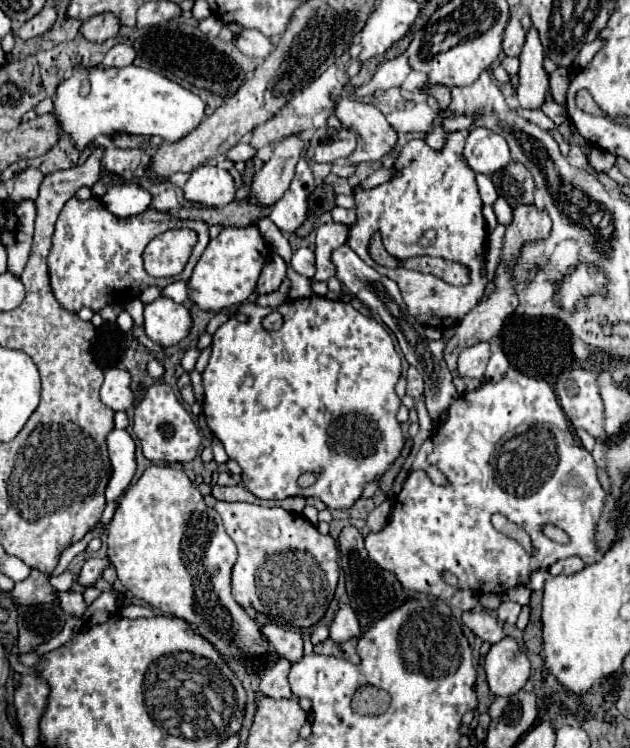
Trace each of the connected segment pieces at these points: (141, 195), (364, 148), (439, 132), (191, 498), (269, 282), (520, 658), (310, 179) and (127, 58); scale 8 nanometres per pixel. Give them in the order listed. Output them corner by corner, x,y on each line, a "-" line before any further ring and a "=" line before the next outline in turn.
124,182
110,186
108,192
102,196
102,202
112,214
126,218
144,212
152,202
152,194
136,182
=
338,98
336,118
344,126
348,126
358,138
358,148
348,156
348,162
352,164
380,160
398,142
396,130
388,124
384,114
372,104
362,104
350,98
=
436,124
436,126
432,128
432,132
426,136
426,142
430,144
430,148
434,148
434,150
442,150
442,146
444,146
444,138
446,138
446,130
442,130
442,126
=
148,466
140,480
124,490
108,526
106,544
108,558
128,592
162,614
186,620
196,630
202,626
202,636
226,662
254,662
264,668
270,644
230,594
236,544
182,470
=
272,256
268,264
264,264
262,274
258,278
258,294
268,294
278,290
282,280
286,278
286,262
282,256
=
504,638
492,644
484,658
484,670
494,696
512,696
524,688
530,662
514,638
=
300,158
296,166
296,176
290,184
290,188
284,192
284,196
272,206
270,220
282,230
292,234
298,226
304,224
308,214
308,198
314,190
314,176
308,168
306,158
=
116,44
100,62
100,68
124,68
130,66
136,58
136,52
130,44

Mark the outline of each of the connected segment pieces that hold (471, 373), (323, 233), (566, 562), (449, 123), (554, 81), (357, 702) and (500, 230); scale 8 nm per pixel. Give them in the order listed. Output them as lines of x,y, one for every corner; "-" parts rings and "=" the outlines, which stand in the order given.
478,342
478,344
460,352
458,372
468,378
482,378
486,364
488,364
488,358
490,358
490,344
=
322,224
316,230
316,280
328,280
336,274
336,268
332,268
330,254
338,246
342,246
348,240
348,226
344,224
=
570,556
570,558
564,558
560,562
556,562
554,566
550,566
550,572
556,572
556,574
576,574
584,568
584,562
582,558
578,556
=
460,115
460,116
451,116
451,117
445,117
441,124
443,127
448,131
462,131
466,130
470,127
470,125
474,121
474,115
472,116
466,116
466,115
=
556,68
550,76
550,88
552,88
552,96
554,100
566,108
566,90
568,90
568,84
572,82
574,78
574,70
568,70
568,68
=
360,688
352,698
352,710
356,714
382,714
390,706
390,694
380,688
=
498,224
494,228
494,232
490,234
490,240
488,240
488,252
486,252
486,258
492,258
494,262
498,262
500,258
500,248
502,248
502,240
504,238
504,226

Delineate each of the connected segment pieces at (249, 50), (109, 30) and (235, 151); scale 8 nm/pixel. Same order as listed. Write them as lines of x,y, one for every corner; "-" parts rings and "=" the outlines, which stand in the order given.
242,30
242,32
236,36
234,44
238,46
238,50
240,50
242,54
246,54
246,56
250,56
250,58
260,58
260,60
262,60
262,58
266,58
266,56
272,52
270,40
268,40
264,34
256,32
256,30
=
98,14
92,16
90,20
82,22
80,26
80,34
90,40
90,42
106,42
108,38
118,36
120,32
120,22
114,14
=
240,142
240,144
236,144
236,146
232,146
228,152
226,152
226,158
230,158
230,160
234,160
234,162
238,162
238,160
250,160
250,158
254,158
256,156
256,148
252,148
250,144
246,144
246,142

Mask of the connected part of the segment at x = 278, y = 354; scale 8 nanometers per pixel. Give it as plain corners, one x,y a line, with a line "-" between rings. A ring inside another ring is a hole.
324,296
286,300
284,304
278,306
278,312
284,316
284,324
282,324
280,330
274,330
274,332
268,332
262,326
264,316
270,314
270,312
272,312
272,308
268,308
268,306
264,308
264,306
254,304
254,302
244,302
214,332
210,360
208,360
208,366
206,366
204,374
202,374
202,378
204,378
202,408
204,408
206,422
208,422
210,430
214,432
214,436
224,444
228,458
236,460
240,464
240,468
242,468
242,484
252,494
256,494
258,498
284,500
284,498
290,498
290,496
304,496
304,498
314,496
314,498
320,498
328,508
348,510
362,496
364,486
370,484
372,480
378,480
392,466
392,462
400,456
400,452
404,448
404,436
402,436
400,424
396,420
396,412
400,408
400,398
394,392
396,380
400,378
400,356
398,356
398,352
394,348
392,336
386,332
386,328
378,320
364,316
352,304
346,304
342,300
328,300
-
240,312
248,314
250,320
248,322
238,322
236,314
240,314
-
306,472
318,474
318,480
310,488
300,488
298,486
298,476
302,476

